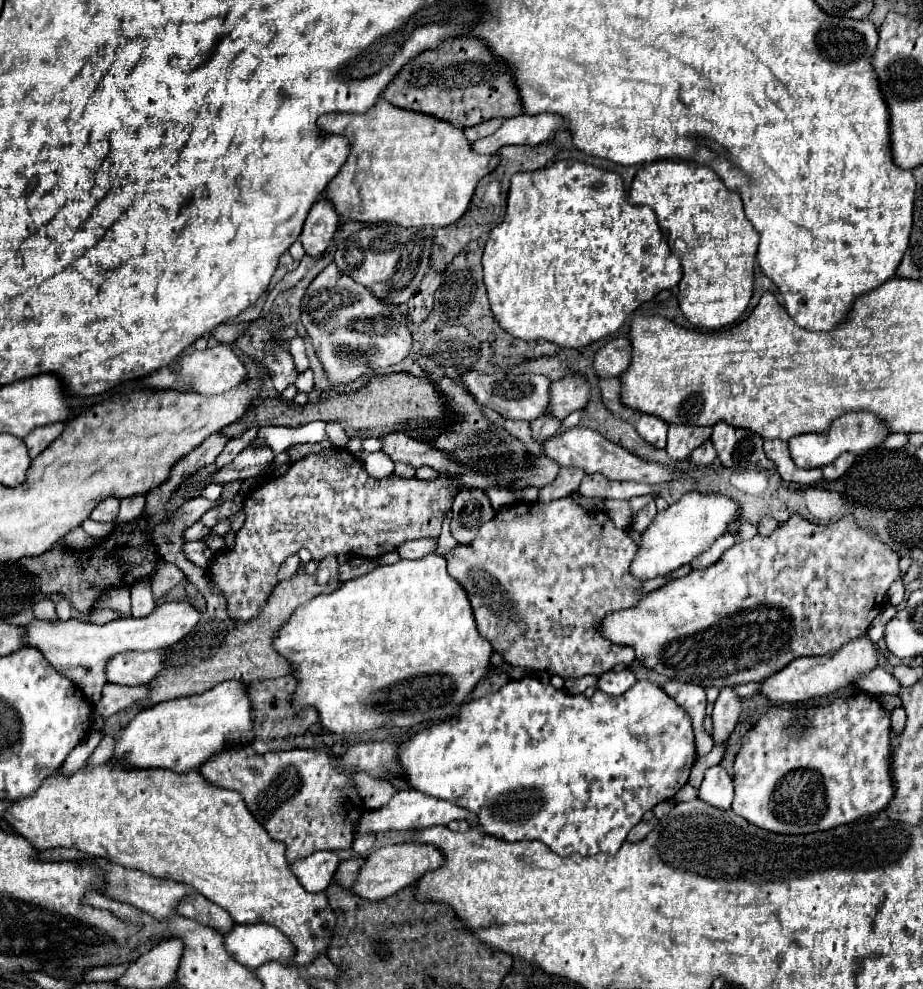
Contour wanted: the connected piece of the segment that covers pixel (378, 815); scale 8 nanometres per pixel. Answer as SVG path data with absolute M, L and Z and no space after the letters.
M405 789L405 791L397 791L391 801L375 811L365 811L363 817L359 817L357 823L357 835L369 835L369 833L383 833L383 831L393 831L393 829L425 829L425 827L435 827L435 825L449 825L455 819L467 819L473 825L477 825L477 815L469 813L467 809L461 809L459 805L453 805L449 801L425 795L421 791L413 791L413 789Z

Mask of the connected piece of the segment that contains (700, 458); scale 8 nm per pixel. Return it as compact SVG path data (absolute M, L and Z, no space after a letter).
M705 441L705 445L697 447L697 449L691 453L691 457L689 457L689 461L691 461L693 465L699 465L699 467L707 467L707 465L711 465L715 459L717 459L717 453L715 453L711 441Z

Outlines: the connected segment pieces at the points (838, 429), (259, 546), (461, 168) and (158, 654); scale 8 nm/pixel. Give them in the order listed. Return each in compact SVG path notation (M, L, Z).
M857 411L857 413L849 413L837 419L825 433L807 433L807 435L803 433L789 439L789 449L791 449L791 459L795 461L795 465L805 467L805 469L811 469L811 467L815 469L815 467L833 463L841 453L861 455L865 451L871 451L879 447L887 437L889 437L889 425L885 425L881 417L873 417L873 413Z
M325 449L325 451L321 451L321 455L307 455L305 459L297 461L297 463L291 463L289 471L287 471L285 475L281 475L281 477L267 475L267 481L261 481L261 485L259 485L257 489L253 489L253 491L245 497L243 513L245 513L247 519L245 519L245 525L243 525L243 527L239 529L239 533L237 533L237 543L235 543L233 549L219 553L219 555L211 561L211 565L209 565L209 575L211 575L213 583L215 583L215 585L223 591L223 595L227 597L227 611L229 611L229 617L231 617L231 619L249 621L249 619L253 619L253 617L261 611L261 607L265 605L269 593L271 593L273 587L277 585L277 571L279 571L281 563L283 563L289 555L295 555L301 547L309 549L309 551L313 553L313 559L315 559L315 561L321 561L323 557L327 557L327 555L331 555L331 553L335 553L335 555L341 555L341 553L347 555L347 553L349 553L351 557L373 559L373 557L381 557L383 553L395 551L395 549L397 549L401 543L405 543L405 541L413 541L413 539L421 539L421 537L423 537L423 539L437 539L439 533L441 533L441 523L443 523L447 511L449 511L451 505L453 505L453 497L455 497L455 491L447 485L447 479L445 479L445 477L439 477L439 479L435 479L435 481L421 481L421 479L415 479L415 477L413 477L413 479L403 479L403 477L397 477L397 475L391 475L391 477L379 481L379 479L371 477L371 475L363 469L361 461L359 461L359 459L355 461L355 457L349 455L349 451L345 451L345 449Z
M379 99L365 113L327 113L317 119L317 127L329 135L345 135L351 143L347 163L325 189L325 199L335 205L335 211L341 221L383 221L401 227L429 225L433 229L447 227L467 211L479 179L489 175L499 163L497 155L473 153L471 143L463 135L463 129L439 121L431 115L399 109L395 105L389 105L385 99Z
M163 651L117 653L117 657L113 657L113 661L109 661L109 665L105 667L105 677L109 683L117 685L149 685L163 663Z

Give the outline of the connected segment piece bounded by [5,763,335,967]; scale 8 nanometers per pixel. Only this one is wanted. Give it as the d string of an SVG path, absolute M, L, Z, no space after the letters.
M109 763L81 769L73 777L63 777L57 771L43 781L35 797L13 801L13 805L5 811L5 821L37 849L75 847L153 877L185 881L187 885L193 885L197 893L231 913L235 923L275 925L295 947L295 967L311 965L319 955L325 955L329 941L333 939L335 913L329 909L325 893L305 891L287 865L285 845L269 837L269 833L249 813L239 793L207 783L197 771L125 771L121 767L111 767Z

